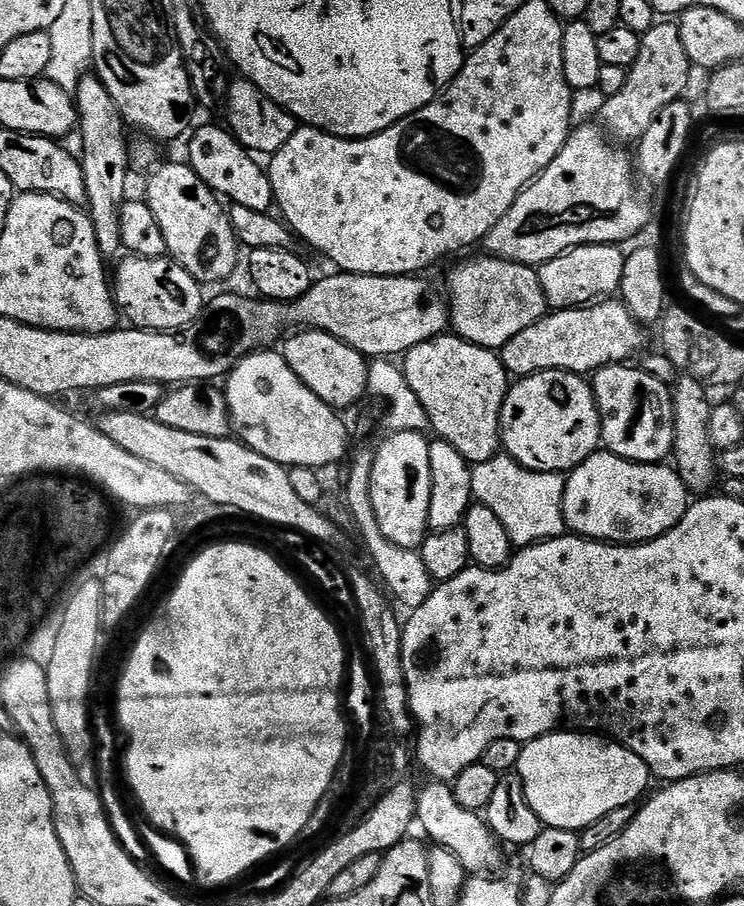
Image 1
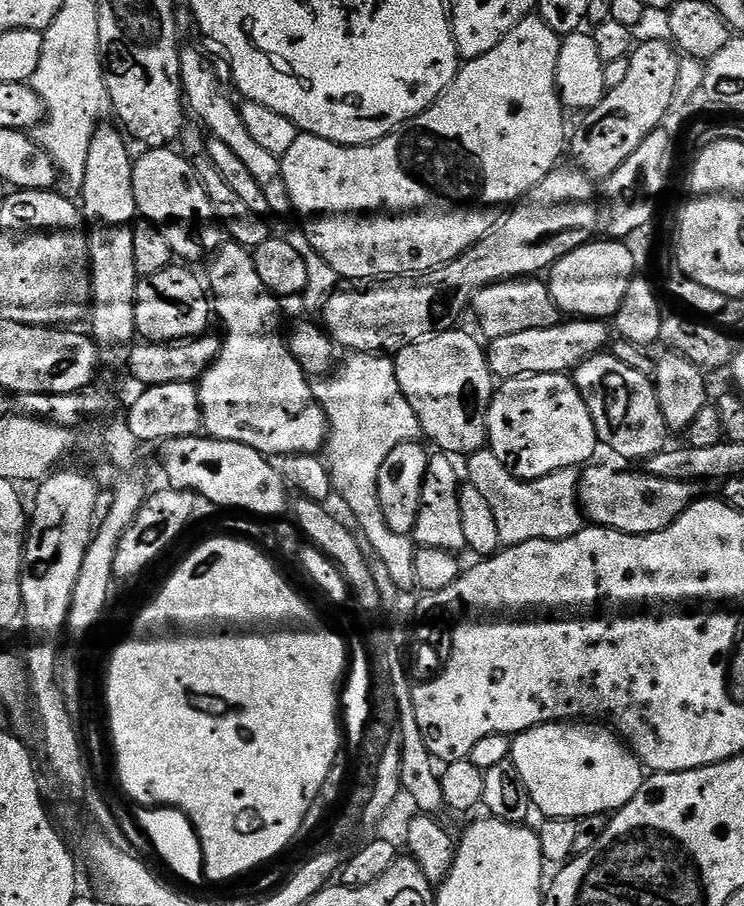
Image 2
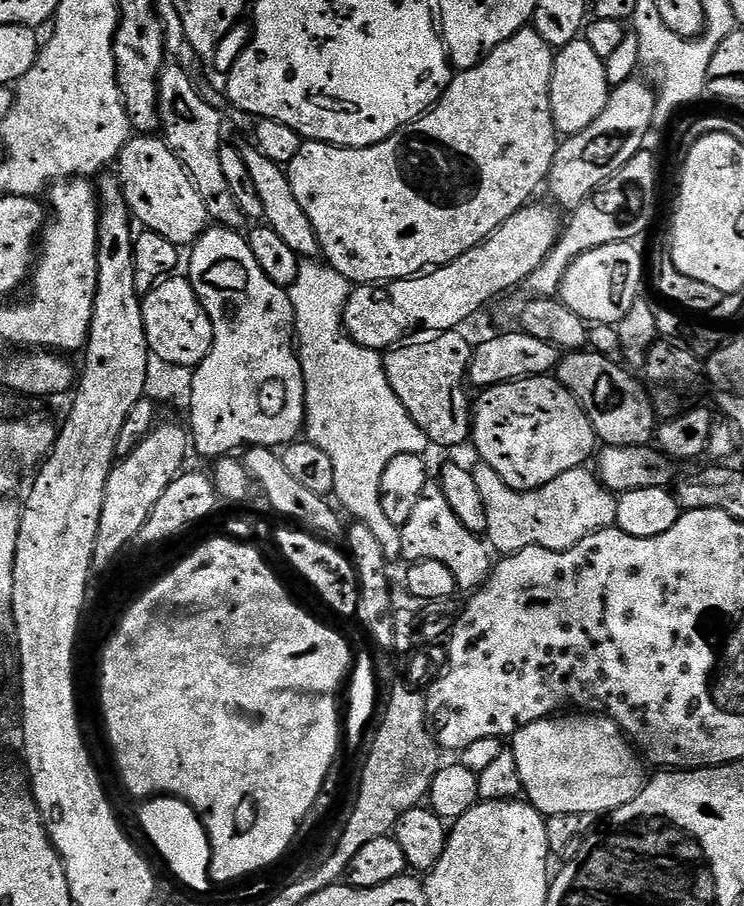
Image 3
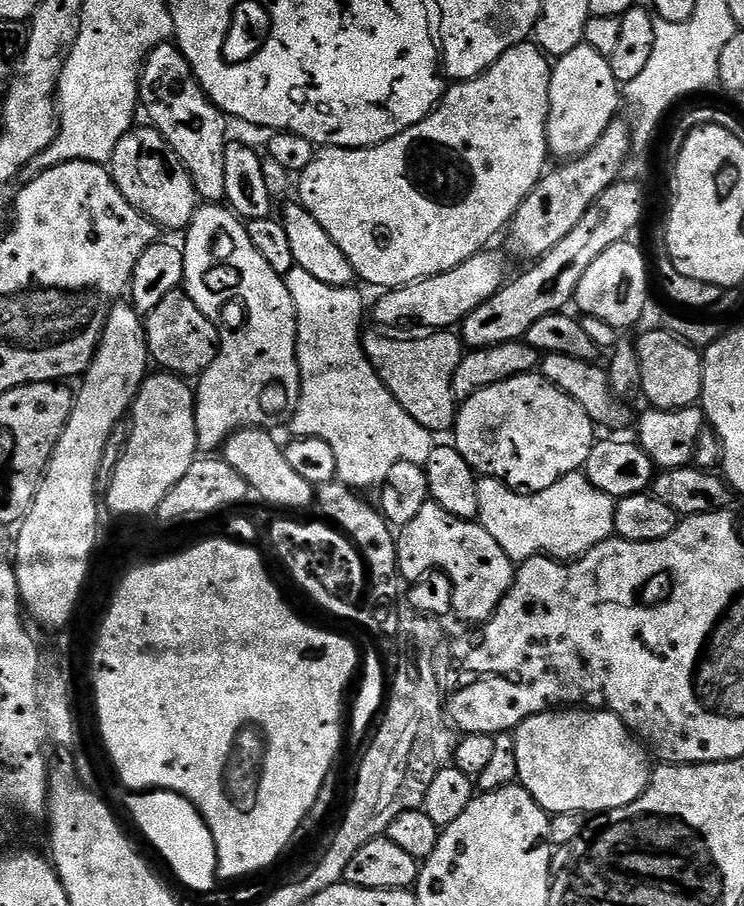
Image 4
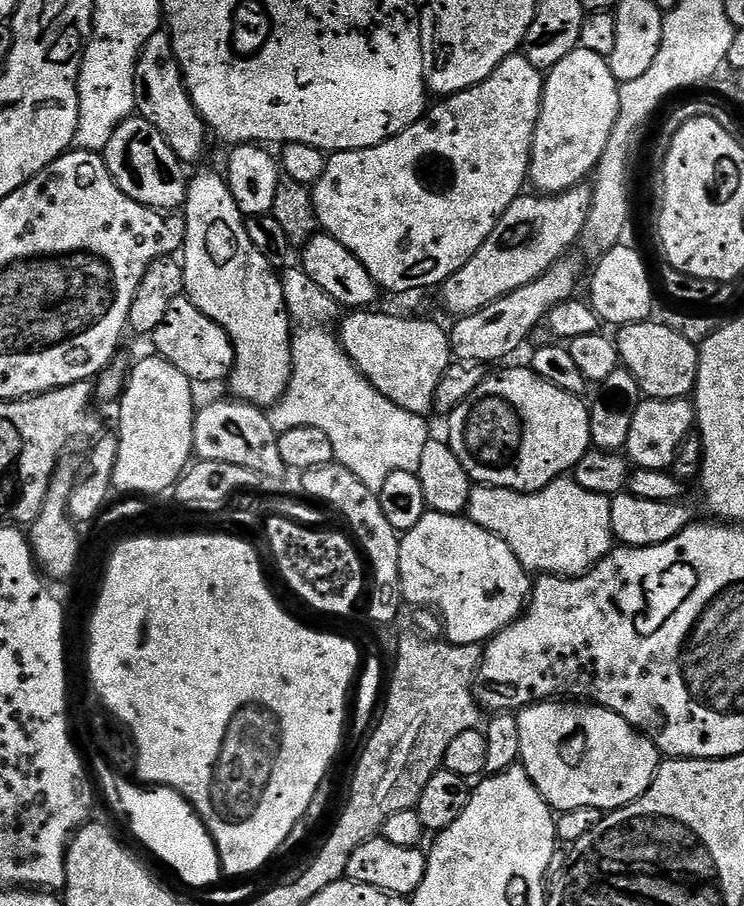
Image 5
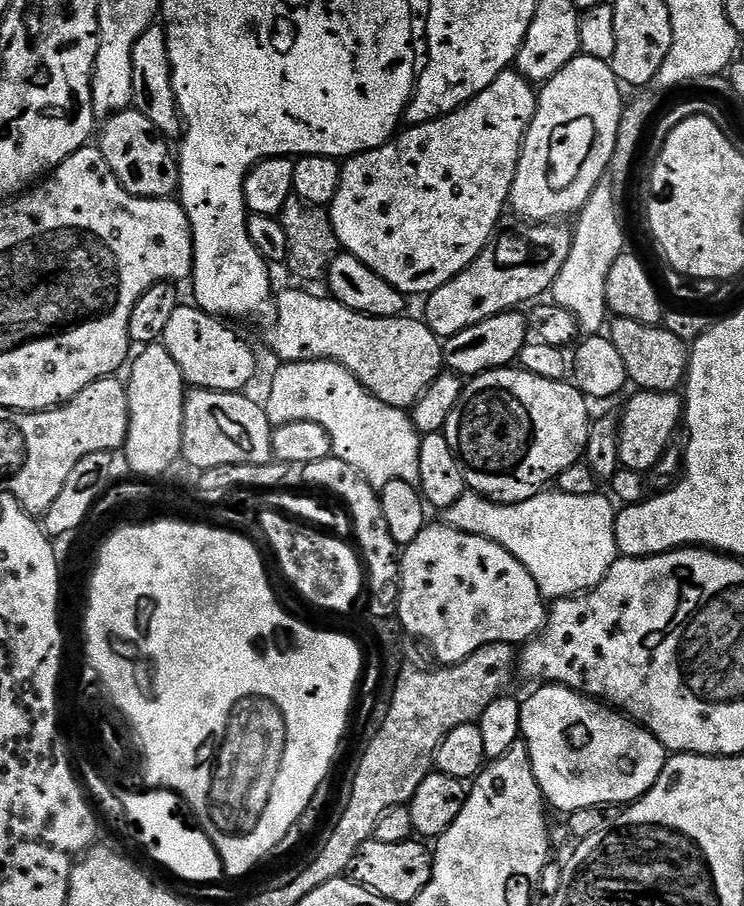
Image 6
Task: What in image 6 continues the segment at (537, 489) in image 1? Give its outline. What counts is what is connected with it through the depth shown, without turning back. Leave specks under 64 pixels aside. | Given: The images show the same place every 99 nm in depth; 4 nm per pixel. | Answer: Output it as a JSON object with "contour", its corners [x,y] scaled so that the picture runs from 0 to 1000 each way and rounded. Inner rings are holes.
{"contour":[[[626,541],[610,558],[595,562],[595,577],[606,583],[621,585],[626,589],[647,592],[675,603],[723,642],[723,651],[730,656],[733,663],[746,664],[759,662],[762,658],[777,658],[796,652],[815,638],[820,625],[831,617],[828,604],[828,566],[829,557],[816,546],[802,545],[784,547],[782,545],[755,545],[750,541],[727,541],[718,550],[695,556],[665,556],[664,553],[642,543]]]}

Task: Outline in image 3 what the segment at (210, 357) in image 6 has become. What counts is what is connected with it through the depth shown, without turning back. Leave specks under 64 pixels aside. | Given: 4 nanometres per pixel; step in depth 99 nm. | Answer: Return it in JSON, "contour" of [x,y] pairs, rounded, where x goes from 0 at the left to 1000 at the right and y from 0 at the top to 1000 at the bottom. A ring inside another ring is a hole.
{"contour":[[[233,302],[214,309],[191,327],[191,355],[200,389],[235,404],[262,407],[282,391],[288,377],[288,360],[258,319],[258,312],[246,304]]]}

